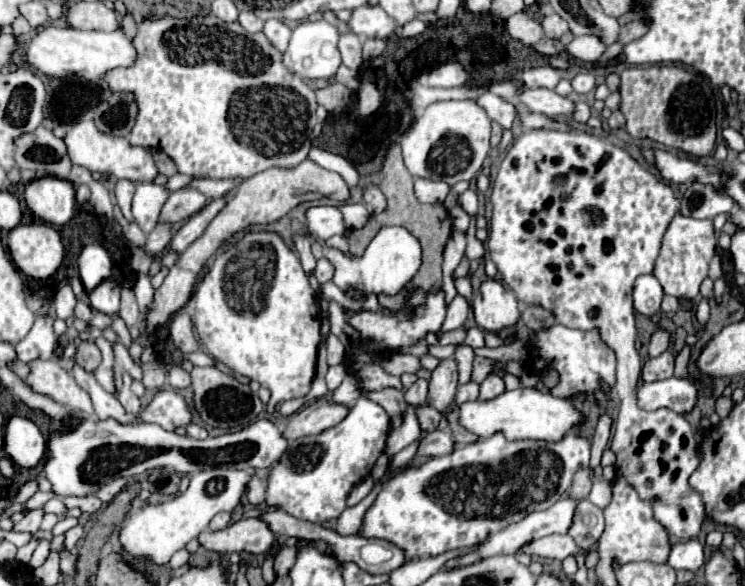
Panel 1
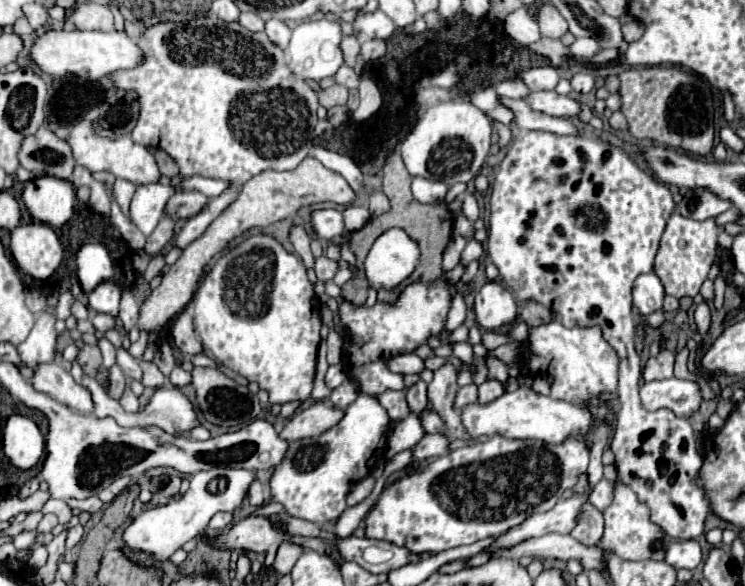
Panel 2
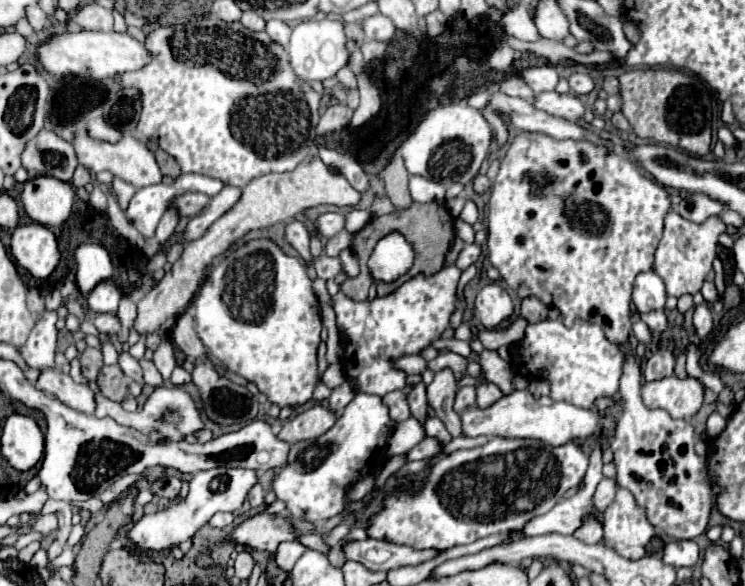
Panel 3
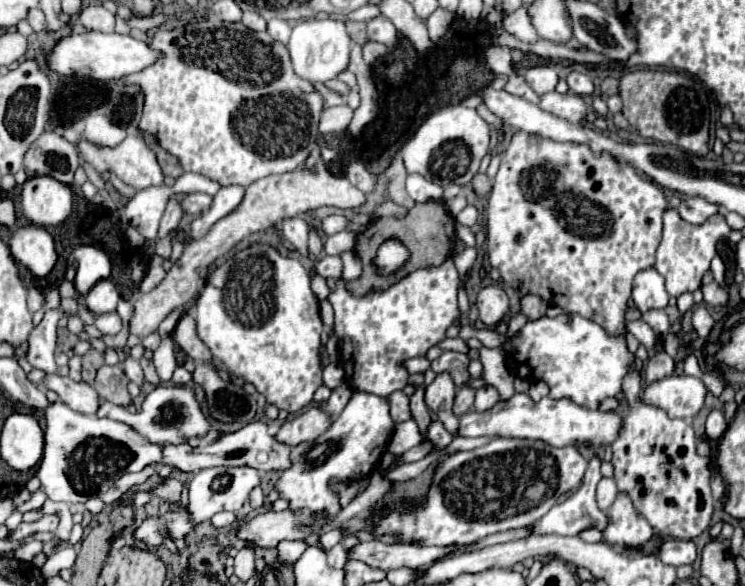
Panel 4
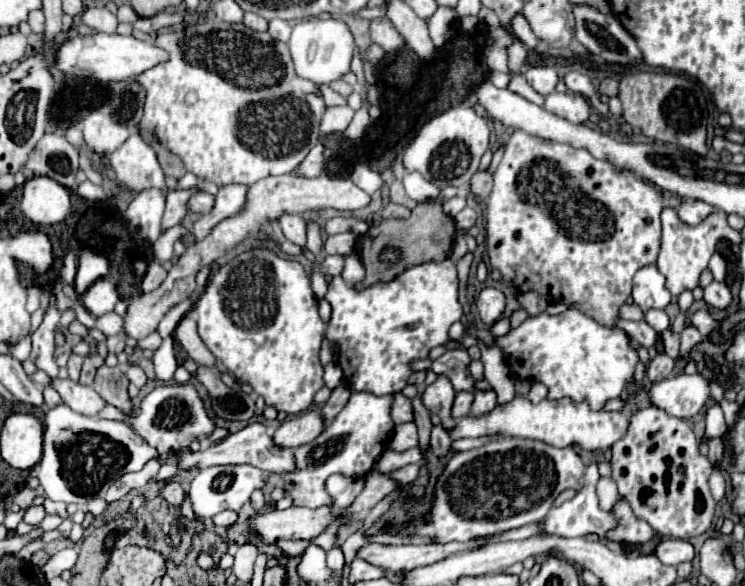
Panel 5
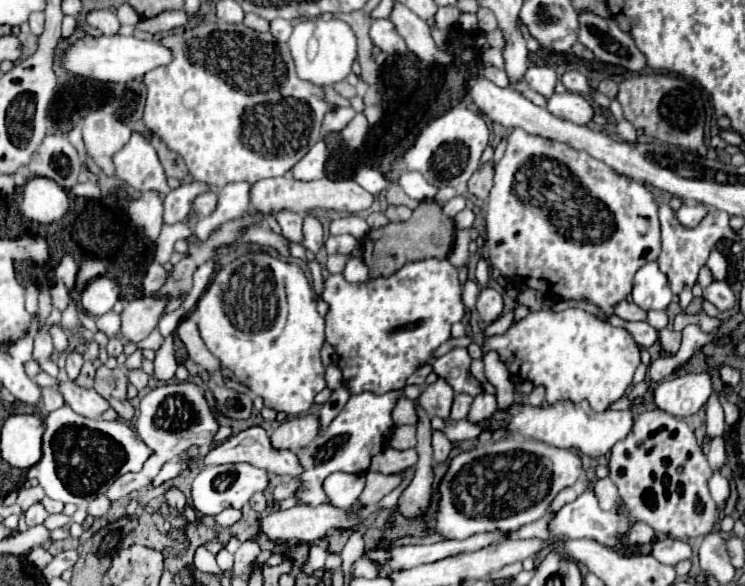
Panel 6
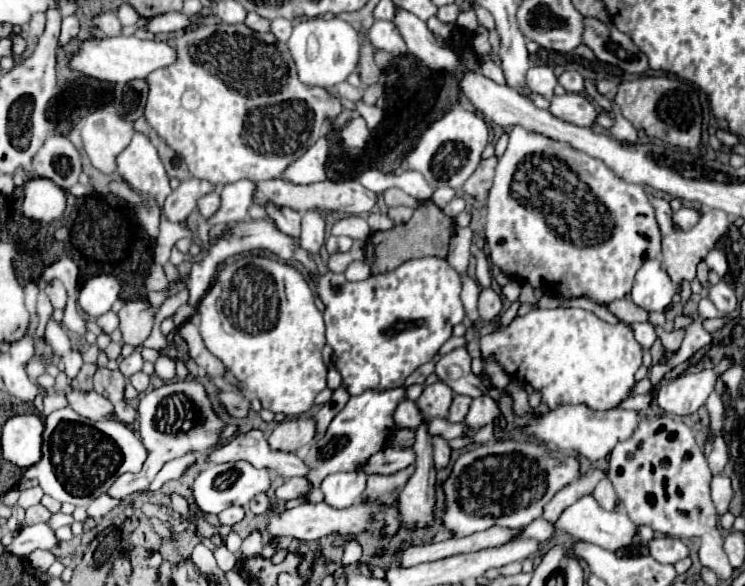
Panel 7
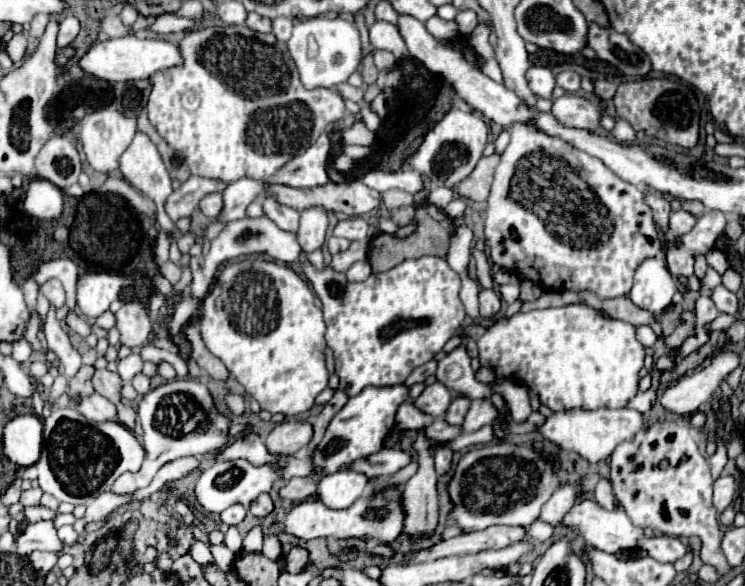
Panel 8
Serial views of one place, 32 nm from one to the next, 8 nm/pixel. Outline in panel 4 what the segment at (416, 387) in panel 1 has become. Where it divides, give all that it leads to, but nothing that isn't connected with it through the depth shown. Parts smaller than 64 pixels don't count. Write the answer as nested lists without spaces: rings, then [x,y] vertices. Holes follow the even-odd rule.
[[[418,386],[414,390],[414,394],[410,396],[410,410],[412,410],[412,418],[418,422],[424,438],[426,438],[426,426],[430,422],[430,410],[424,402],[424,386]]]

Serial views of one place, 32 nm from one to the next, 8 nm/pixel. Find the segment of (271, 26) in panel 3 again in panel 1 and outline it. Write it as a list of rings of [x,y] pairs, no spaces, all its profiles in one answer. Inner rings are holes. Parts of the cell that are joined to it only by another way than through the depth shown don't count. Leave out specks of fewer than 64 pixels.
[[[266,20],[264,34],[270,40],[270,44],[274,44],[274,48],[278,48],[280,52],[286,52],[290,36],[292,36],[292,30],[284,22],[280,22],[280,20]]]

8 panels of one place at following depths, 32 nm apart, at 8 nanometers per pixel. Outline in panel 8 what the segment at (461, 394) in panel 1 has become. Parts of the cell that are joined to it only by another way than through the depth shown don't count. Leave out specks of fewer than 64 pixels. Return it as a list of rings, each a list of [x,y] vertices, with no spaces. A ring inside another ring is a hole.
[[[456,396],[456,398],[452,400],[448,412],[446,412],[446,422],[448,422],[448,424],[462,424],[468,408],[470,408],[470,398],[466,398],[466,396]]]

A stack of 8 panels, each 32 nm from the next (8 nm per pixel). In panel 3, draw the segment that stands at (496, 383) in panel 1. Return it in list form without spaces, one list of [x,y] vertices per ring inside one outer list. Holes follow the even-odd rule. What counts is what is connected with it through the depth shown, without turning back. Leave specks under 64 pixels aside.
[[[488,382],[488,384],[480,384],[478,386],[478,400],[476,400],[476,404],[480,408],[486,408],[486,406],[494,404],[498,398],[502,398],[502,390],[496,384]]]

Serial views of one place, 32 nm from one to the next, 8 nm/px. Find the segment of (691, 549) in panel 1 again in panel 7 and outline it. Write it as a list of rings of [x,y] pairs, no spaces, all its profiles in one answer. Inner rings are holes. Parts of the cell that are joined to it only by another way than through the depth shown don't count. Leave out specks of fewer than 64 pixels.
[[[652,538],[648,542],[652,558],[656,558],[660,564],[676,564],[682,558],[690,556],[690,548],[678,540],[678,538]]]

